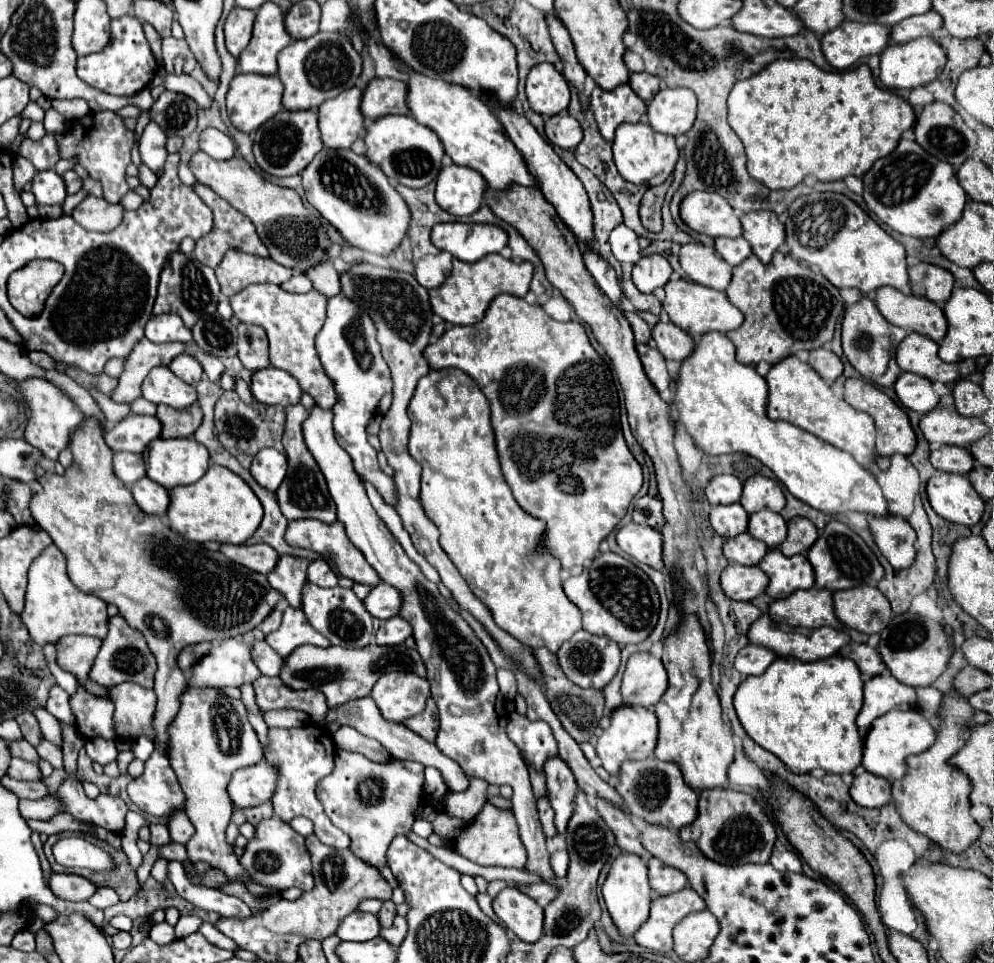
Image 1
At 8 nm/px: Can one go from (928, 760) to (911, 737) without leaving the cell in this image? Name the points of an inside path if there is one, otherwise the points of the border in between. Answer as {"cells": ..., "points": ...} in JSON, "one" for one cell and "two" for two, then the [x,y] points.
{"cells":"two","points":[[904,774],[907,768],[905,763],[907,757],[923,753],[923,751],[927,751],[929,747],[932,747],[937,738],[936,731]]}

